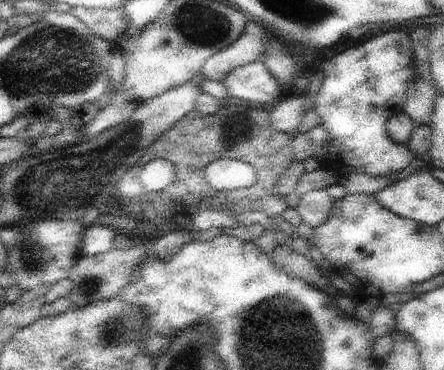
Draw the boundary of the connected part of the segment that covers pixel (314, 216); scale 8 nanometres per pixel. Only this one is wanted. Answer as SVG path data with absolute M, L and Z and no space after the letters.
M327 188L310 190L300 195L300 202L296 209L304 223L315 230L320 227L330 215L333 208L333 199L327 192Z

